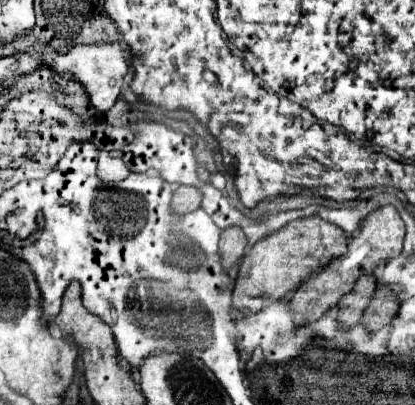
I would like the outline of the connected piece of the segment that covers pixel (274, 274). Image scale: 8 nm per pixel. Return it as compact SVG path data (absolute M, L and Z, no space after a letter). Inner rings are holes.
M319 214L293 220L285 224L281 230L275 230L273 234L265 236L253 248L247 252L233 290L233 306L247 312L257 312L261 308L261 302L255 298L283 298L287 292L295 290L299 282L303 282L309 274L319 270L321 266L329 264L333 258L339 258L347 252L347 236L345 232L323 220Z

